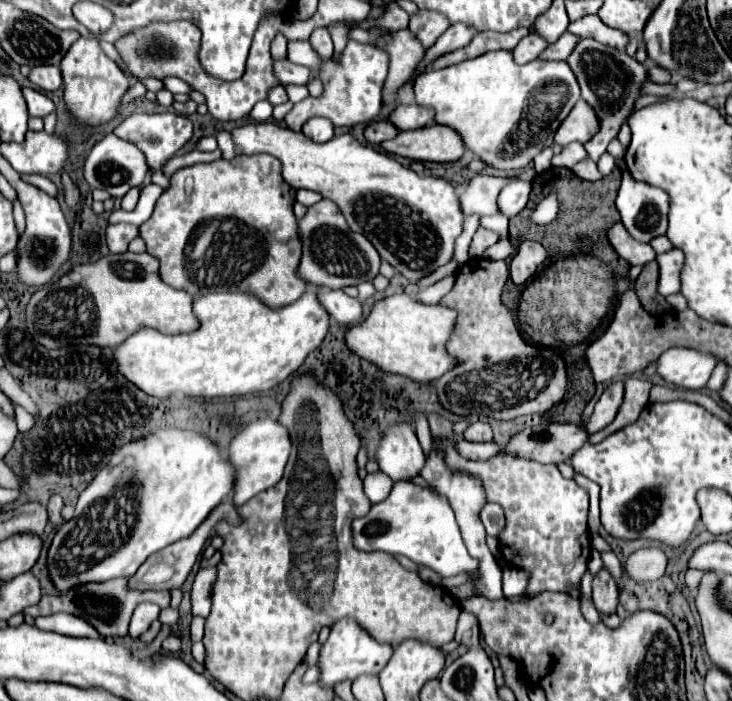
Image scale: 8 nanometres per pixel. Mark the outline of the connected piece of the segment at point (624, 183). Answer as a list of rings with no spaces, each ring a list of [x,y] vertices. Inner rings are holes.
[[[623,172],[617,210],[627,232],[639,242],[651,242],[667,232],[669,196],[655,186],[637,182]]]

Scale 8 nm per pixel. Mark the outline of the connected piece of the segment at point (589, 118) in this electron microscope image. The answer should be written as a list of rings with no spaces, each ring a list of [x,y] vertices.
[[[579,100],[579,104],[575,104],[567,120],[559,126],[555,134],[555,144],[561,146],[567,146],[569,142],[585,144],[595,136],[595,132],[599,132],[599,118],[585,100]]]

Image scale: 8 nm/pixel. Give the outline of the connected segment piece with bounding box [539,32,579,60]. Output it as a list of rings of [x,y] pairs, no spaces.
[[[565,32],[555,44],[549,44],[543,50],[543,56],[539,56],[539,58],[541,60],[567,60],[567,56],[573,52],[577,40],[579,40],[579,36],[575,36],[571,32]]]

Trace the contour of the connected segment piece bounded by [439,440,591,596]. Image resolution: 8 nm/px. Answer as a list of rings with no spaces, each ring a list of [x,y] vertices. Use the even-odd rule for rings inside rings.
[[[439,440],[439,450],[443,452],[443,460],[447,460],[447,468],[479,476],[487,500],[503,508],[505,526],[499,532],[499,550],[507,564],[529,574],[525,596],[535,596],[543,590],[569,592],[569,588],[581,586],[581,576],[587,570],[591,554],[587,528],[589,496],[575,480],[563,478],[555,464],[539,464],[507,454],[497,454],[485,462],[471,462],[461,458],[447,440]]]

